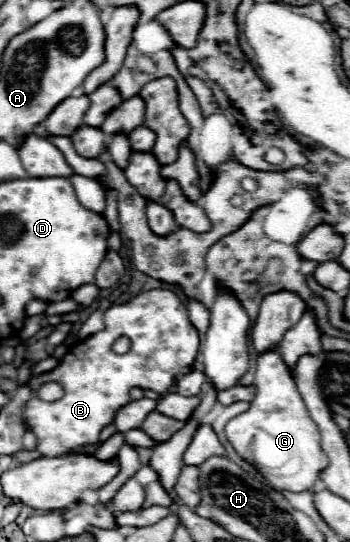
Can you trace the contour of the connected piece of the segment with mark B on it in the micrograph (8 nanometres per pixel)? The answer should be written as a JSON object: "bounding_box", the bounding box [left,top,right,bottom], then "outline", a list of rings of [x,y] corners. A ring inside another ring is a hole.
{"bounding_box":[23,289,199,457],"outline":[[[151,289],[151,291],[139,293],[125,305],[109,307],[105,311],[105,329],[103,331],[73,345],[53,371],[41,373],[31,379],[31,399],[25,405],[23,419],[27,419],[27,425],[37,435],[37,451],[41,455],[53,457],[53,455],[65,455],[71,451],[79,451],[85,445],[99,443],[101,429],[113,421],[119,407],[123,407],[125,403],[131,401],[129,394],[131,387],[153,389],[159,395],[167,393],[171,383],[181,379],[181,375],[187,375],[189,371],[193,371],[197,353],[199,353],[199,331],[193,327],[193,323],[189,323],[187,305],[175,291]],[[119,335],[127,335],[131,339],[131,351],[125,355],[117,355],[111,351],[111,343]],[[49,381],[57,381],[63,387],[65,393],[59,401],[39,399],[39,395],[37,395],[39,387]]]}

